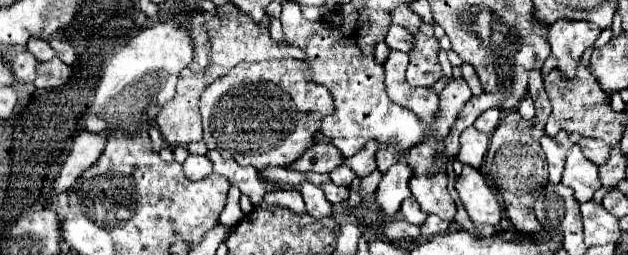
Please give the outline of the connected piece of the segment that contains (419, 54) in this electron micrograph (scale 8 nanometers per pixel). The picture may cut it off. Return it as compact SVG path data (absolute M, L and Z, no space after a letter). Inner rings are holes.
M421 23L417 33L413 33L413 39L415 43L409 51L407 81L413 87L431 87L441 75L441 67L437 63L439 41L433 35L433 25Z

